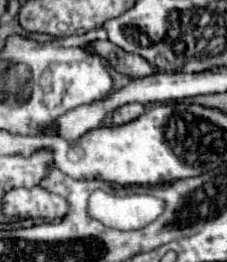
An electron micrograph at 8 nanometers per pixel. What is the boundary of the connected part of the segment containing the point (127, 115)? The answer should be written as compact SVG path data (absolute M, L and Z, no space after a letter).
M124 104L118 110L112 112L112 124L126 124L136 120L140 114L144 114L144 106L142 104Z

